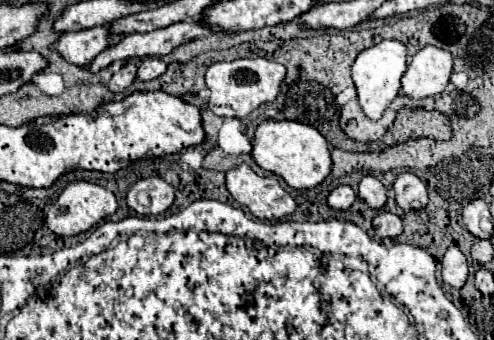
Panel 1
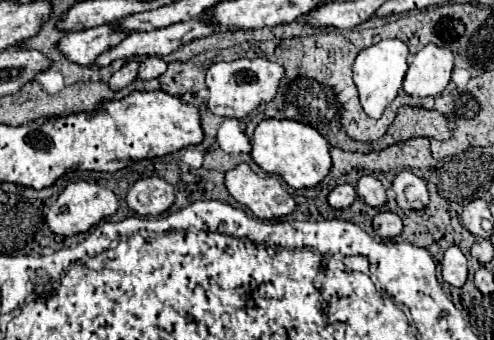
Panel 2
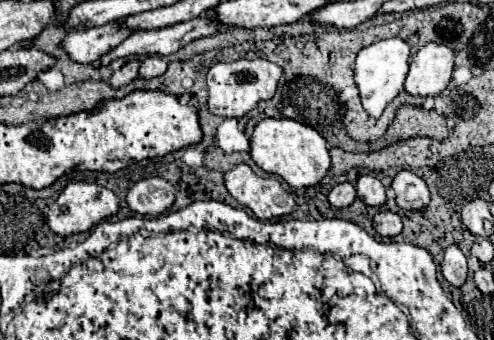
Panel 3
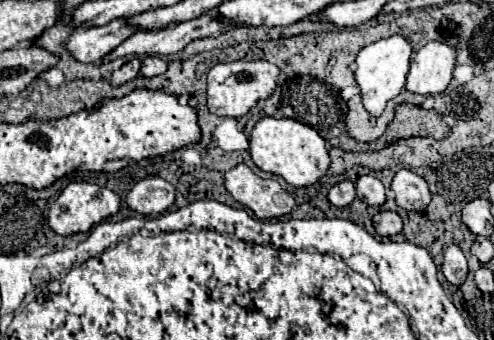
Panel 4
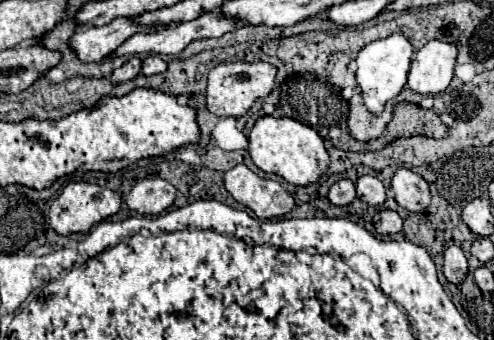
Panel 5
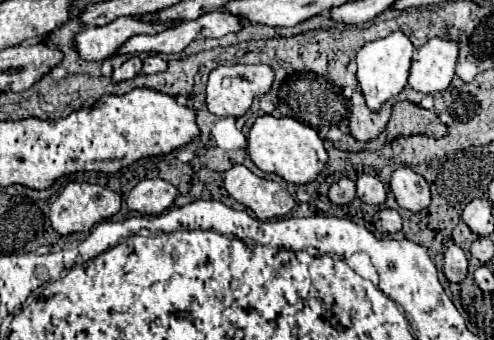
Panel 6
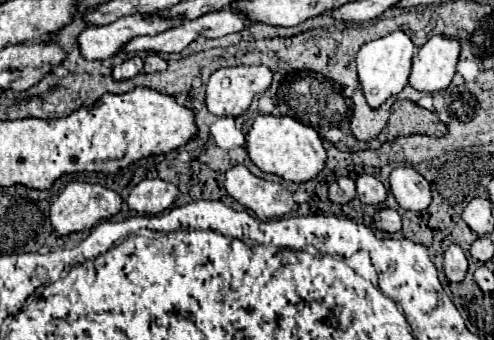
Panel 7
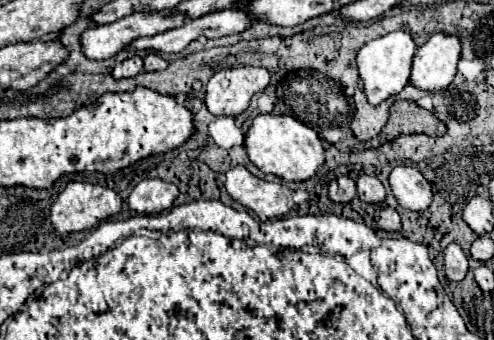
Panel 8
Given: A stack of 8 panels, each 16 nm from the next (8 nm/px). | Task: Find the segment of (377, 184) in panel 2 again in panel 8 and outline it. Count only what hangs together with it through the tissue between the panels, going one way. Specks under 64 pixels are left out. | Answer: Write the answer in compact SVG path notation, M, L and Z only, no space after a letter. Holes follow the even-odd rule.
M362 174L362 176L356 180L356 186L358 186L358 198L360 198L362 202L380 204L380 202L384 202L384 198L386 198L386 190L384 190L382 182L380 182L376 176Z

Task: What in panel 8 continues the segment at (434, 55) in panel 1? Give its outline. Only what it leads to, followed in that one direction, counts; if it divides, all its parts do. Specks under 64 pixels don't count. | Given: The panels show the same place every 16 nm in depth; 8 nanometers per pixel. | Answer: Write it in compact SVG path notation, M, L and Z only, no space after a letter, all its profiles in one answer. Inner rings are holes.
M434 34L414 54L410 84L426 92L448 88L456 74L460 50L462 46L456 36Z

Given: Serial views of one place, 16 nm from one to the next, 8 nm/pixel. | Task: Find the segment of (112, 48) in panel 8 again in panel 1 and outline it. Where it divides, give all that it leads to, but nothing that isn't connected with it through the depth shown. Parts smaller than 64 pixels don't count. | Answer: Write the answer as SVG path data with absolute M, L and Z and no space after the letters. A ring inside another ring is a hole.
M96 26L80 32L66 32L50 48L56 50L66 62L76 66L86 66L104 48L108 48L110 44L116 44L120 38L122 36L110 34L106 26Z

